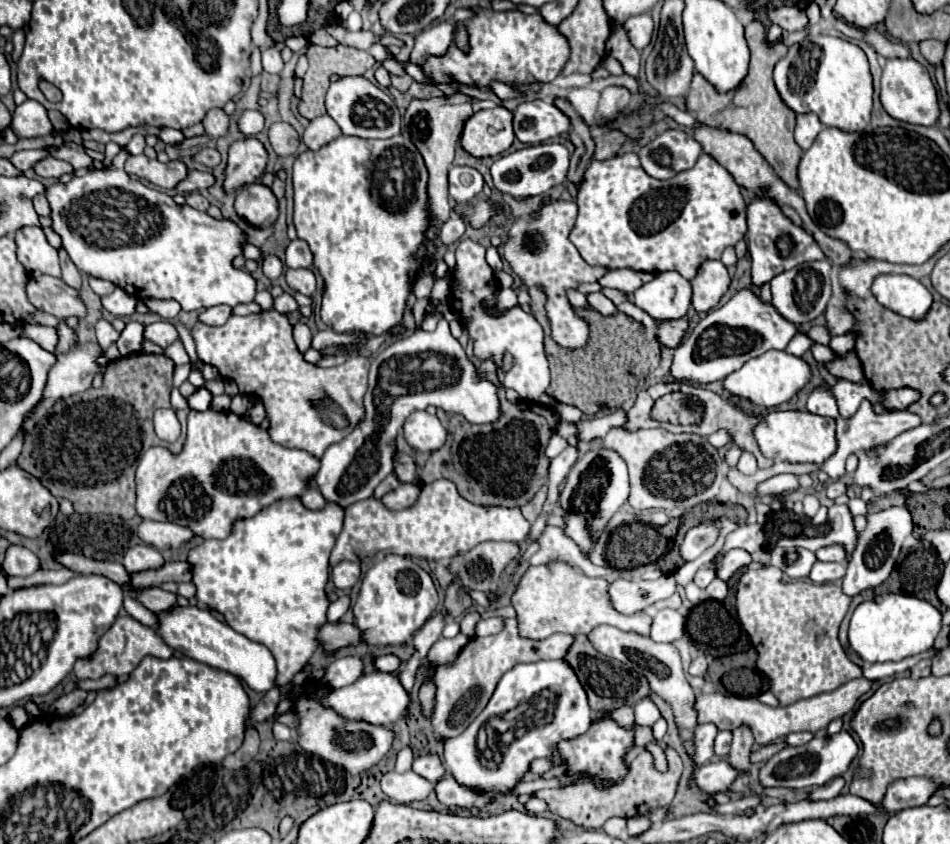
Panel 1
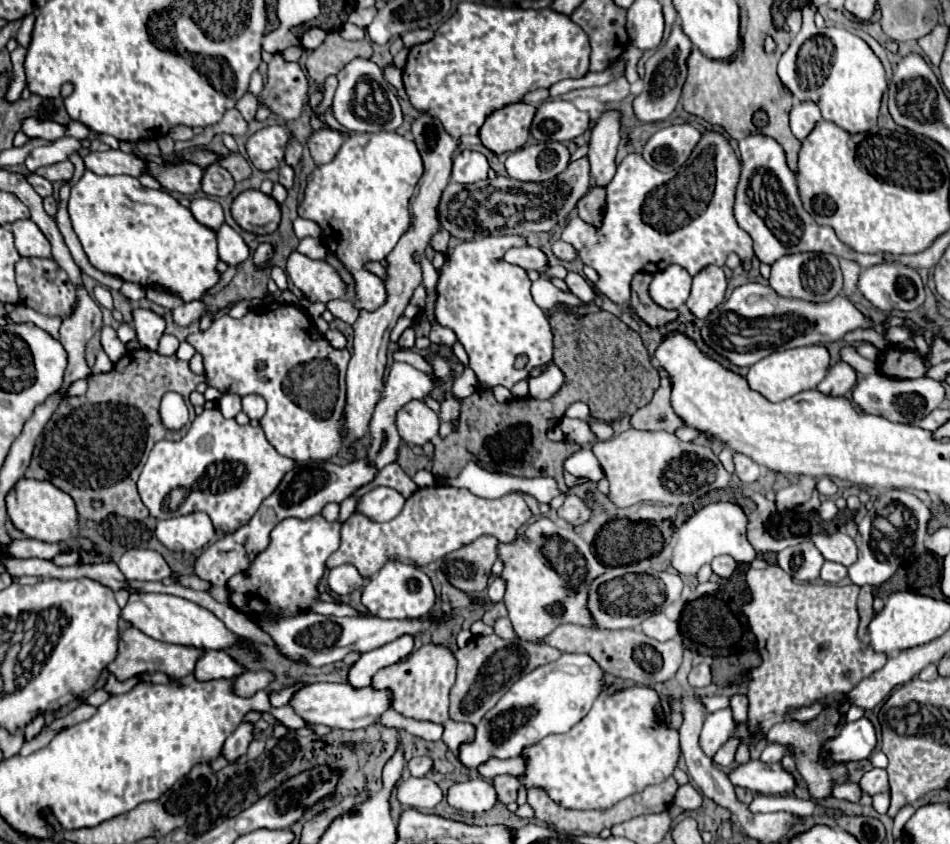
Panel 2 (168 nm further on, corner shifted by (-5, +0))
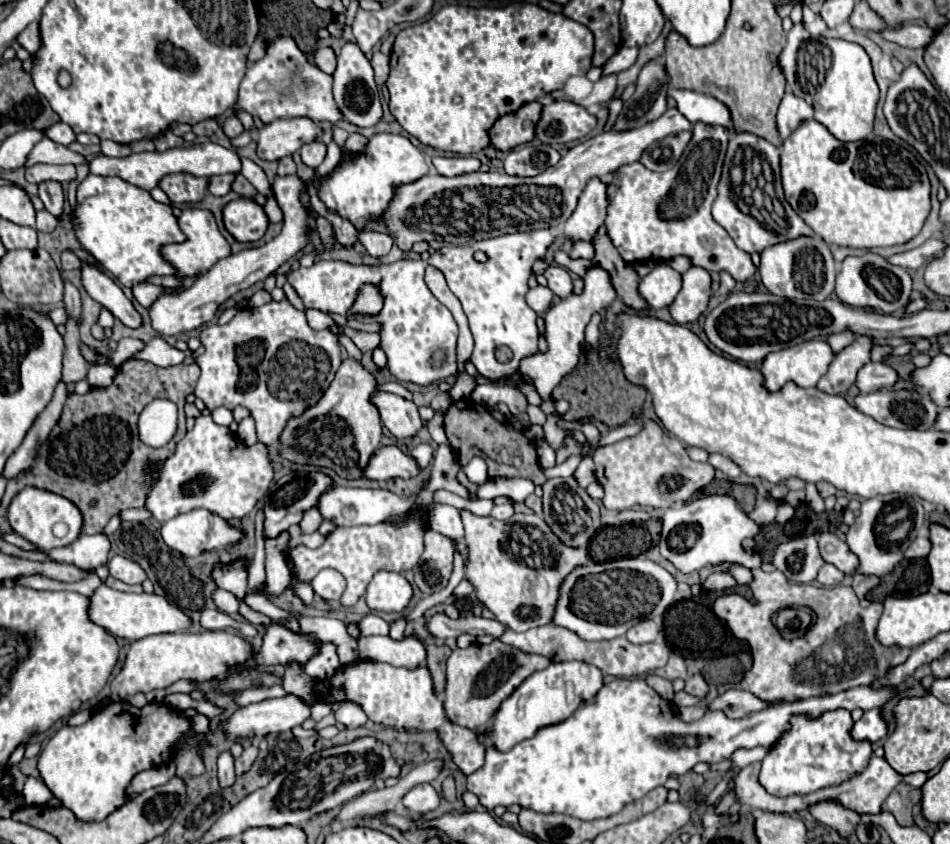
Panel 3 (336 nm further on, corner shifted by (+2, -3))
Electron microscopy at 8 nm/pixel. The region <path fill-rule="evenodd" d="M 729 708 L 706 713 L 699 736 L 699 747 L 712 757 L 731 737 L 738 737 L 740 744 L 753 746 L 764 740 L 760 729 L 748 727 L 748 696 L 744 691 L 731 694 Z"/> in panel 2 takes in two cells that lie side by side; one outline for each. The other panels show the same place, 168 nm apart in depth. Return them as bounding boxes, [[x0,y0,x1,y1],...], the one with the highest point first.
[[729,691,748,723],[699,707,766,755]]

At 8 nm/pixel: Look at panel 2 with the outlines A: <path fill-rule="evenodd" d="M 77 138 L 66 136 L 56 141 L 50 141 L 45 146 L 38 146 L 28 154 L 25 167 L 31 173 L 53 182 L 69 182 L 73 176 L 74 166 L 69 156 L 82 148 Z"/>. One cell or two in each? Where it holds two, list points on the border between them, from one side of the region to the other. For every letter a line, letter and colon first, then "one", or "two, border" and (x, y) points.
A: two, border (68, 159), (44, 165), (34, 172)

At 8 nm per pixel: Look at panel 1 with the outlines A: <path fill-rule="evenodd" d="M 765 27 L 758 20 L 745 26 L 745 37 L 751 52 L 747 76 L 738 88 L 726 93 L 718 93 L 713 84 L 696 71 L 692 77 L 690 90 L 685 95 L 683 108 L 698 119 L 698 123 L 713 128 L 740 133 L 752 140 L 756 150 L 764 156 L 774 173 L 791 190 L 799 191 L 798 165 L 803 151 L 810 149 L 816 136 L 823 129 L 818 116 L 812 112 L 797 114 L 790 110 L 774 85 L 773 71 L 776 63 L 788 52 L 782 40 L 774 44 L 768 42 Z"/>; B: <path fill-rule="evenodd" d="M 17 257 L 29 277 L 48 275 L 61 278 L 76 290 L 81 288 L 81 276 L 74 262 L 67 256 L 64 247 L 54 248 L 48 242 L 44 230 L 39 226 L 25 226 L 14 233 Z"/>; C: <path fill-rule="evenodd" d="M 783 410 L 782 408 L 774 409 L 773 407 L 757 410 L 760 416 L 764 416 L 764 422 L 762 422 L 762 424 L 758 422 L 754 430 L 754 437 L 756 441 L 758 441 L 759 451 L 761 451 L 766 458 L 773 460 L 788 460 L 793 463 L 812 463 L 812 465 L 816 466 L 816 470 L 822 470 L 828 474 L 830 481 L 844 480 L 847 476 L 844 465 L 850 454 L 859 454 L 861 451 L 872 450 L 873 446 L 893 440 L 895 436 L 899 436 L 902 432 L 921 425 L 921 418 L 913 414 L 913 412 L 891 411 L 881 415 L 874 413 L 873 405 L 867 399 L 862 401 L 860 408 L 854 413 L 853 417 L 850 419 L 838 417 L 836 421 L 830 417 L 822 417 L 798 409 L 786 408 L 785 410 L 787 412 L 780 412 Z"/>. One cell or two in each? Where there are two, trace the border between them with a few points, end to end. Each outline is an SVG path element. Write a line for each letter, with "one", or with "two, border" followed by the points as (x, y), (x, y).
A: two, border (797, 115), (795, 117), (796, 122), (793, 135), (795, 142), (803, 150)
B: two, border (57, 250), (59, 264), (61, 277)
C: two, border (835, 421), (835, 449), (816, 466)

